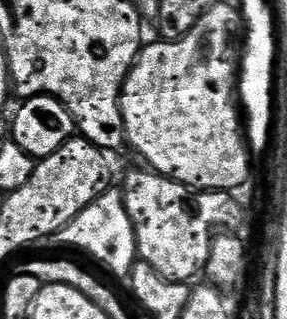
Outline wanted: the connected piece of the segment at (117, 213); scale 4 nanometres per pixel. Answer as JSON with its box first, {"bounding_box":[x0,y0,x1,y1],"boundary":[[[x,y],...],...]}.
{"bounding_box":[41,188,139,279],"boundary":[[[119,188],[104,190],[101,197],[93,200],[65,228],[45,236],[41,243],[42,249],[59,252],[62,246],[72,246],[75,250],[84,250],[91,258],[96,258],[105,269],[117,277],[126,279],[135,268],[139,249],[135,239],[133,220],[125,208],[123,191]]]}

